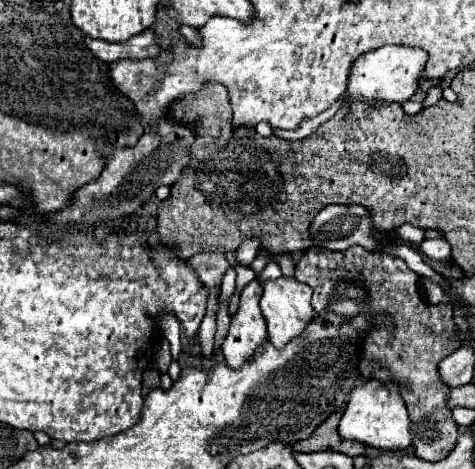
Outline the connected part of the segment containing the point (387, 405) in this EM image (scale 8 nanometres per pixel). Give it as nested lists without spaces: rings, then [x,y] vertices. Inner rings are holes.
[[[376,379],[352,389],[338,431],[346,439],[360,441],[368,447],[376,447],[384,451],[402,451],[412,443],[408,411],[402,397],[398,397],[396,385],[394,383],[384,385],[382,381]]]

